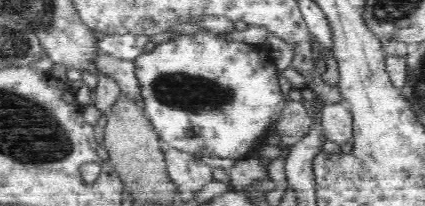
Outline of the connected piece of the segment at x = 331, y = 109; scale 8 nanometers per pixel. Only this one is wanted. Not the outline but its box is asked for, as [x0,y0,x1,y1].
[322,100,354,145]

